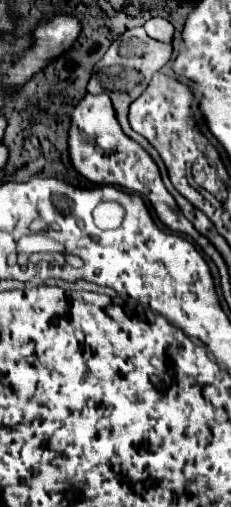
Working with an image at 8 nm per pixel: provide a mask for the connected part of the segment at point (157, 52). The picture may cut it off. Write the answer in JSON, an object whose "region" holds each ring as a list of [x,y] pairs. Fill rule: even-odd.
{"region":[[[131,28],[117,42],[111,44],[107,54],[93,68],[87,90],[91,94],[103,94],[103,92],[109,94],[113,104],[115,104],[119,124],[123,124],[123,130],[127,130],[127,128],[131,128],[129,118],[127,118],[131,102],[135,102],[141,96],[141,92],[145,92],[145,88],[151,82],[151,76],[157,74],[171,60],[171,56],[173,56],[173,46],[171,44],[153,40],[151,36],[147,36],[147,32],[143,28]]]}

